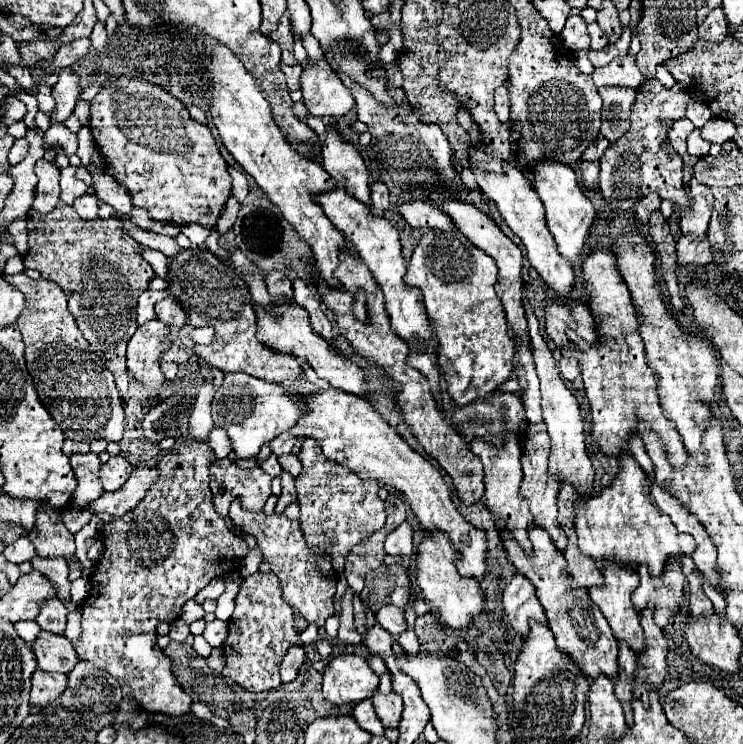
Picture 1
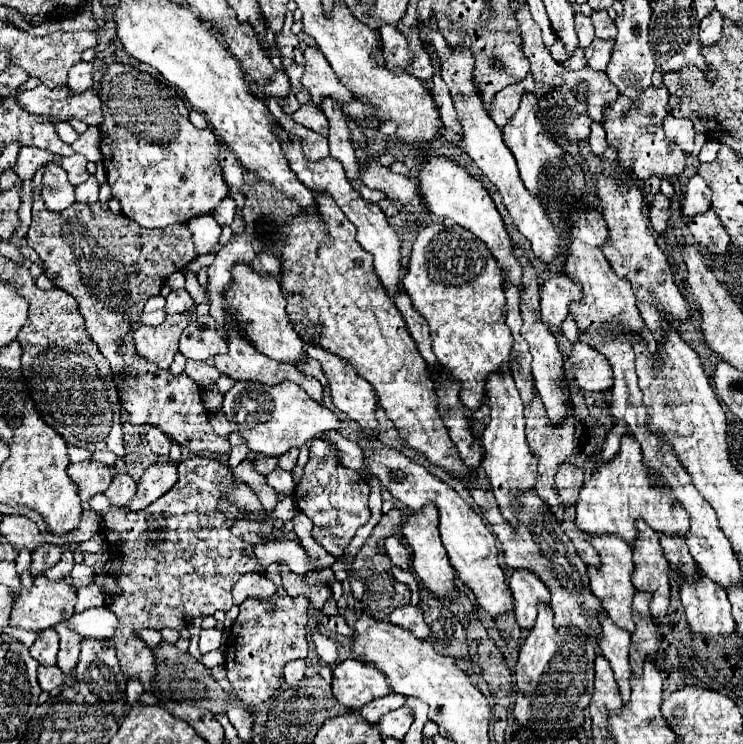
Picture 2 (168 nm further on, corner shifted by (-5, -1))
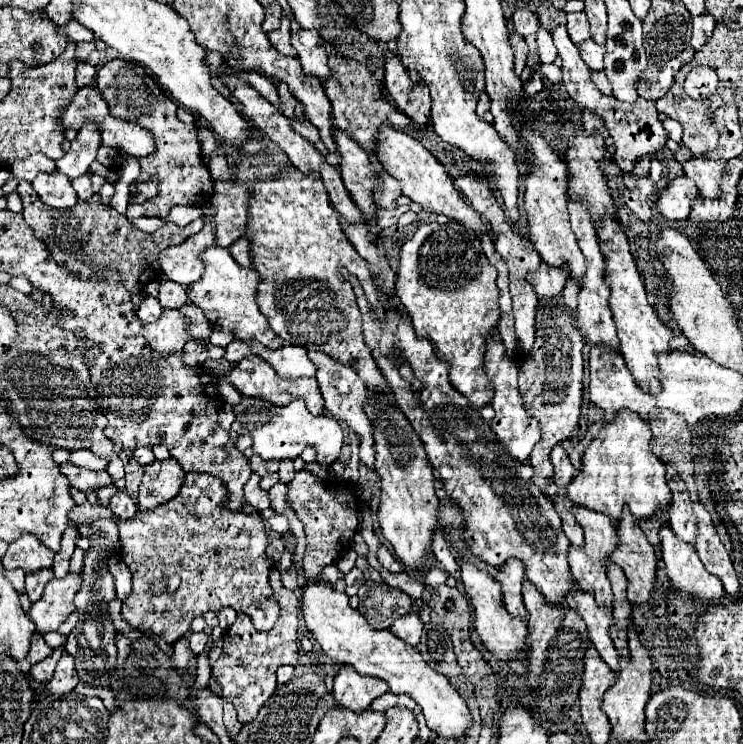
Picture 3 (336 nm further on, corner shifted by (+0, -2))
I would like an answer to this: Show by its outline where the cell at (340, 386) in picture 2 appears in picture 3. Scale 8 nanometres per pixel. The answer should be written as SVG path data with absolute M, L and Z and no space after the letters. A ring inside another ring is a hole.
M309 351L309 359L311 359L311 363L317 369L317 381L319 381L319 387L321 387L321 393L323 393L325 407L327 407L329 415L333 415L335 419L341 419L341 421L349 423L349 427L355 433L359 433L359 437L361 437L361 463L367 469L373 469L373 433L371 433L373 429L369 425L369 419L365 417L365 411L363 411L363 401L367 397L365 383L359 379L359 375L349 365L337 363L337 361L329 359L323 353Z

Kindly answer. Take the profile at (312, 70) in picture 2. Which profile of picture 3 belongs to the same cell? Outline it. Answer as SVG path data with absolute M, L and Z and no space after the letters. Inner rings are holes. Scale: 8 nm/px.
M301 29L293 33L291 45L297 49L297 57L301 59L301 67L305 73L319 77L321 81L331 75L327 67L327 53L321 47L321 37L317 29L311 29L311 31Z

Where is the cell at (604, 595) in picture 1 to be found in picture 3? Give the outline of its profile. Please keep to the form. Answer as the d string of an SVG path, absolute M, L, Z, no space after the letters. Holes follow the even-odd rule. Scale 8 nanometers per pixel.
M575 507L575 517L577 517L579 525L583 527L585 545L581 545L581 547L571 545L571 547L569 547L567 559L569 559L571 575L573 575L573 579L581 585L581 589L595 593L599 605L609 605L609 607L611 607L611 603L613 603L613 591L611 591L611 585L609 585L609 579L607 579L607 571L605 571L605 567L601 565L601 561L607 559L609 553L611 553L611 551L615 549L615 545L617 545L615 523L613 523L611 517L605 517L603 513L593 513L593 511L581 509L581 507Z

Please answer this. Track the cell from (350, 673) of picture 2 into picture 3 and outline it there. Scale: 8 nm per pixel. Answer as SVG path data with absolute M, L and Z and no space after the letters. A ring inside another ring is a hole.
M343 665L335 677L333 697L339 705L361 713L369 709L371 701L387 693L387 685L381 679L359 675L351 665Z

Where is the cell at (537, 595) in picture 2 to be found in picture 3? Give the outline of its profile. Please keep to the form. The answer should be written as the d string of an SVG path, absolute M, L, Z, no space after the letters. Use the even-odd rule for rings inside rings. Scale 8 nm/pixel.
M507 561L495 575L495 581L501 583L505 609L521 619L527 617L527 609L523 605L523 595L521 595L523 579L525 579L525 567L521 565L521 561Z

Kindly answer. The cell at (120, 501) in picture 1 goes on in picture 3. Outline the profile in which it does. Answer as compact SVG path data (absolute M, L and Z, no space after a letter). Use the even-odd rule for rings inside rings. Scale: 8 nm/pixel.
M173 459L145 465L143 483L139 487L139 509L155 509L165 505L179 493L183 481L185 473Z

